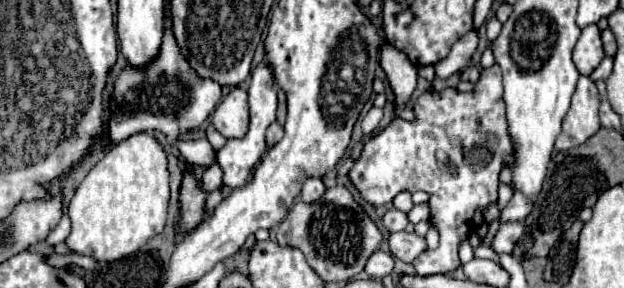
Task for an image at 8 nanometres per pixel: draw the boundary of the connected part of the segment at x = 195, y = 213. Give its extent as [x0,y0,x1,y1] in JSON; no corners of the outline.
[179,167,205,231]

